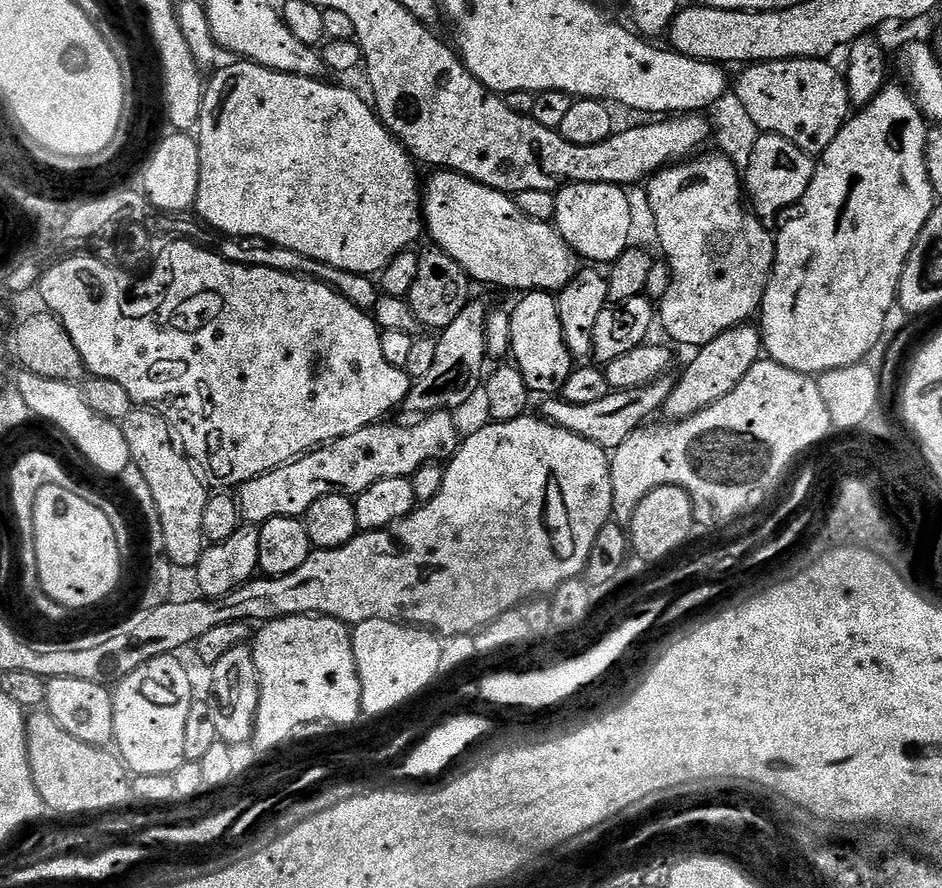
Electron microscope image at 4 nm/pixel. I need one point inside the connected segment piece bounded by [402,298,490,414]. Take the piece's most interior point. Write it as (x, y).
(458, 367)

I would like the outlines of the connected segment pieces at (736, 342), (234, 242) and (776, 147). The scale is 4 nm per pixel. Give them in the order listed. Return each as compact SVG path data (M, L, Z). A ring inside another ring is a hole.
M755 323L739 324L736 328L726 330L714 338L714 342L695 349L692 361L684 368L684 373L677 379L670 390L670 398L666 398L662 412L669 421L685 420L718 402L718 398L726 398L746 374L750 374L750 366L762 359L764 337Z
M224 236L218 245L221 256L225 256L230 262L248 264L249 266L262 266L270 270L282 270L283 272L294 272L297 276L310 276L313 280L322 282L330 286L346 302L354 302L363 312L371 313L376 307L376 297L378 295L378 284L371 276L362 274L350 274L350 270L338 270L338 266L326 266L326 262L318 262L314 258L306 258L302 254L297 254L294 250L286 250L286 246L278 246L269 240L254 238L253 236Z
M760 135L750 156L749 166L742 172L742 184L746 189L751 211L759 220L779 221L785 215L784 209L795 209L799 205L814 178L815 169L816 160L798 150L794 142L786 142L786 138L781 136Z

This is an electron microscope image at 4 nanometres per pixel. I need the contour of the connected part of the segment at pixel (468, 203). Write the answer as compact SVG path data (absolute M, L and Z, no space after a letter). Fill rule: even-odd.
M436 170L431 173L433 176L427 177L426 183L422 188L422 211L424 213L424 226L427 235L432 235L431 243L437 248L441 248L446 254L450 254L450 258L454 258L454 262L458 262L458 266L462 266L462 270L468 276L469 281L480 284L493 284L496 288L513 288L516 294L526 292L550 292L559 293L560 289L566 287L572 281L572 277L578 271L578 257L572 251L572 247L562 238L562 234L549 222L538 222L534 218L530 218L526 214L522 214L522 210L518 210L515 199L507 192L499 192L490 186L486 186L482 182L470 179L469 176L463 176L461 172L450 172L447 170Z

